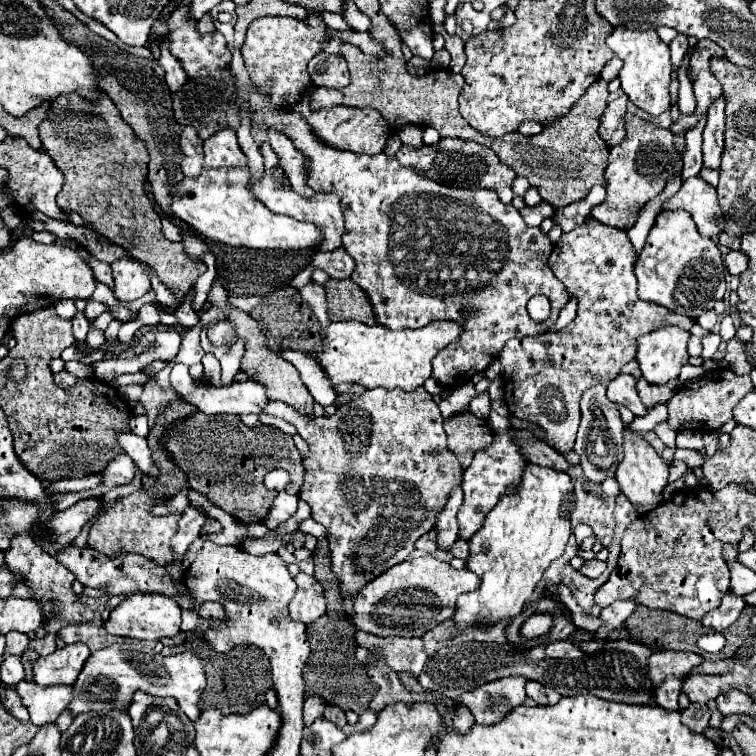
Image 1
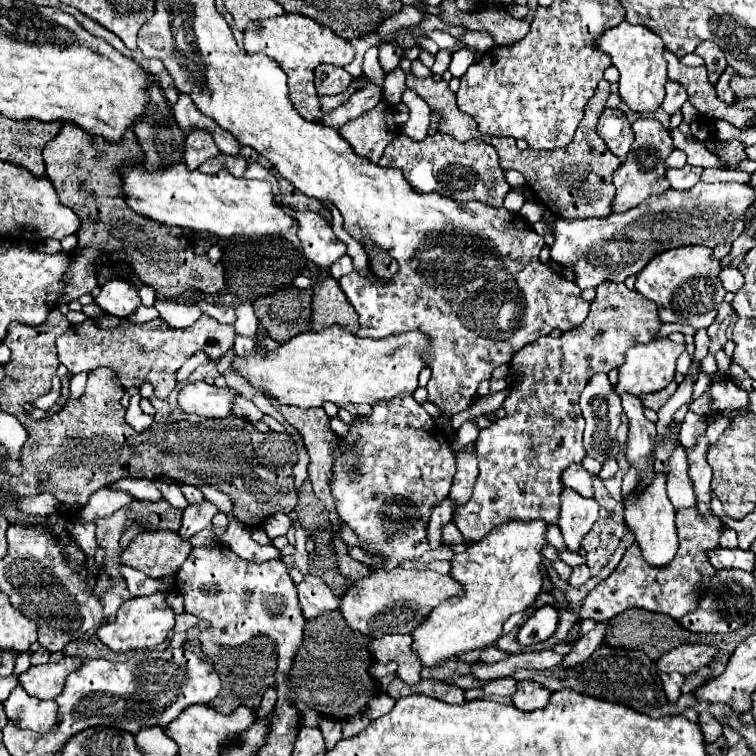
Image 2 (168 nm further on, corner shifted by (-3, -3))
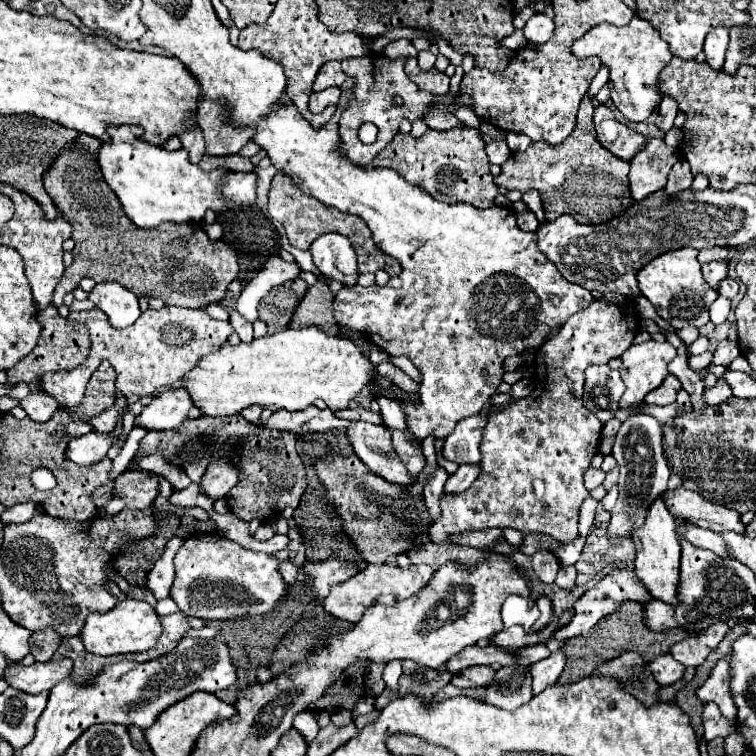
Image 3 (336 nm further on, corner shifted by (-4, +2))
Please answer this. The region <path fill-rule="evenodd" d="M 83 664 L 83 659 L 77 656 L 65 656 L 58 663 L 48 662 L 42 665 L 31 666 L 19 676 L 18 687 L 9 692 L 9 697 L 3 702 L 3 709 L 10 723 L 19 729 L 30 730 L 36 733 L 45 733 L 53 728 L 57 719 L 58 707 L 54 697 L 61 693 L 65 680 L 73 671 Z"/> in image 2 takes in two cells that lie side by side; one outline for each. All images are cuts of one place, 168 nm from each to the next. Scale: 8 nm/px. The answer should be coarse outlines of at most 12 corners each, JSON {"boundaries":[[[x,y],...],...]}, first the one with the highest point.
{"boundaries":[[[77,656],[31,666],[19,684],[31,697],[54,700],[83,664]],[[18,685],[3,702],[10,723],[45,733],[58,707]]]}

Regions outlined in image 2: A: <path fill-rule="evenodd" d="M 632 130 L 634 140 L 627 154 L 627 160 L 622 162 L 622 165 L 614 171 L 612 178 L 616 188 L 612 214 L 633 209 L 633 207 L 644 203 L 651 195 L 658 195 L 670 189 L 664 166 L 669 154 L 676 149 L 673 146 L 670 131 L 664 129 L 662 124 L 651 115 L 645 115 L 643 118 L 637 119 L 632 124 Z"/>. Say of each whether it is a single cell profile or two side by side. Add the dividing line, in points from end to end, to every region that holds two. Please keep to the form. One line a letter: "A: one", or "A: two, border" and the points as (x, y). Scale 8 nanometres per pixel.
A: one

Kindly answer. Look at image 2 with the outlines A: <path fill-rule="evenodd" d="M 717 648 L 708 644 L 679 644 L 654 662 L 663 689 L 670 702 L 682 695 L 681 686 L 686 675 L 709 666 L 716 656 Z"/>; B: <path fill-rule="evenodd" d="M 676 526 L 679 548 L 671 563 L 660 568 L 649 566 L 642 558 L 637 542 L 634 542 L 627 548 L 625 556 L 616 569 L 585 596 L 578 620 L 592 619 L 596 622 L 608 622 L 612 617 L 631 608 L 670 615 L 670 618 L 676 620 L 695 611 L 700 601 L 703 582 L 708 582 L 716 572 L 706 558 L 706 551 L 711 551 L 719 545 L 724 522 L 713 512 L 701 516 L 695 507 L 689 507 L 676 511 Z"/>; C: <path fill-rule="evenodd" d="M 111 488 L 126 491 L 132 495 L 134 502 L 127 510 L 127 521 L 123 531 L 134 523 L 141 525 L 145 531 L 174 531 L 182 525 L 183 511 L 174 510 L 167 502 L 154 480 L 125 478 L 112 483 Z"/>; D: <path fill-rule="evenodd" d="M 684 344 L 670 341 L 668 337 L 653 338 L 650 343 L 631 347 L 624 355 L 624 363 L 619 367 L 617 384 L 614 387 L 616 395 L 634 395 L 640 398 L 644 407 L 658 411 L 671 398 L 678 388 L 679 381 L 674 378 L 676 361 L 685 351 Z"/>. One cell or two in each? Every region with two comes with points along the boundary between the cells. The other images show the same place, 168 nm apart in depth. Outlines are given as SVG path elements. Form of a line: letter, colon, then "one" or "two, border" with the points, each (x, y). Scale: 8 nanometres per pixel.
A: two, border (657, 672), (676, 671), (684, 676)
B: one
C: two, border (164, 498), (155, 501), (134, 500)
D: two, border (676, 380), (671, 380), (663, 388), (644, 394), (640, 398)

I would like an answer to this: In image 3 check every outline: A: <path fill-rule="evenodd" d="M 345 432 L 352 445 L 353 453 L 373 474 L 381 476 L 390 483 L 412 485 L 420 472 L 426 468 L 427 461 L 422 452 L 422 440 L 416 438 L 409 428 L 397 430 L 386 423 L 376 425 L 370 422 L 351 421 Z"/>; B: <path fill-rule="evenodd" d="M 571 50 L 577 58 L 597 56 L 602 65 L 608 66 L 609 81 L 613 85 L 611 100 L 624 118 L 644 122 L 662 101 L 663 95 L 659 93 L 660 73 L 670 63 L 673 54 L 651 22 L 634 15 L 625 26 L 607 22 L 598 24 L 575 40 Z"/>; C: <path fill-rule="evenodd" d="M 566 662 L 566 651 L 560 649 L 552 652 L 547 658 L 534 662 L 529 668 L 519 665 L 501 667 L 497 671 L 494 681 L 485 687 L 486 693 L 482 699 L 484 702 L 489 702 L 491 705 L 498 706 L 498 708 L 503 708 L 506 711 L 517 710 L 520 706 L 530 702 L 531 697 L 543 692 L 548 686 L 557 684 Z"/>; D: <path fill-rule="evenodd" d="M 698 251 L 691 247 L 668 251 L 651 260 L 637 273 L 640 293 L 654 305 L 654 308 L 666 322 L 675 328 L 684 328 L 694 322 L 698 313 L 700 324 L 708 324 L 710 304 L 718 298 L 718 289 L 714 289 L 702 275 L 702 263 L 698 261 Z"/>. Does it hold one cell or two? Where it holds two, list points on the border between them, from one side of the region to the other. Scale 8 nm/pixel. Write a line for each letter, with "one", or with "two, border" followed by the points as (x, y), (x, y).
A: two, border (381, 424), (390, 434), (390, 443), (393, 451), (413, 482)
B: one
C: two, border (529, 668), (530, 688), (534, 695)
D: one

